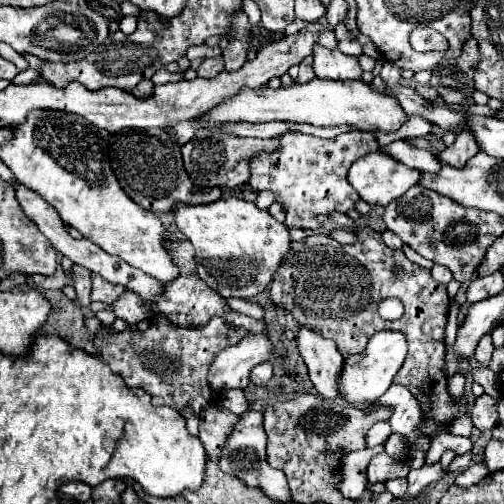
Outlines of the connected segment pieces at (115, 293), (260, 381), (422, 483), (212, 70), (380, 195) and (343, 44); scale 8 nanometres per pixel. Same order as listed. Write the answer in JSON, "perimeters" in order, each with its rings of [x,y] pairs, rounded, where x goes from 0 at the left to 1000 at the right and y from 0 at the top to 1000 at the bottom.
{"perimeters":[[[[185,546],[185,573],[181,573],[181,593],[200,597],[200,601],[224,601],[236,585],[244,585],[252,573],[228,562],[208,558],[196,546]]],[[[538,720],[506,724],[502,736],[498,736],[498,760],[506,760],[506,764],[526,764],[538,748],[542,748],[542,728],[538,728]]],[[[871,919],[855,923],[855,927],[839,923],[835,931],[815,931],[812,935],[812,978],[808,978],[808,986],[827,982],[839,966],[855,962],[859,954],[871,954],[875,946],[879,942],[875,942],[875,923]]],[[[438,109],[435,113],[423,113],[423,117],[407,117],[395,137],[391,137],[391,153],[403,153],[403,157],[419,157],[427,153],[431,145],[438,145],[442,133],[442,121],[438,121]]],[[[744,300],[708,315],[692,335],[692,363],[732,407],[768,411],[796,391],[819,363],[827,363],[831,339],[808,327],[788,327],[764,304]]],[[[677,46],[677,50],[665,50],[665,69],[669,69],[669,77],[673,77],[673,97],[685,105],[685,109],[694,109],[702,113],[712,113],[718,109],[718,93],[708,77],[700,77],[692,65],[688,65],[688,58],[685,58],[685,50]]]]}

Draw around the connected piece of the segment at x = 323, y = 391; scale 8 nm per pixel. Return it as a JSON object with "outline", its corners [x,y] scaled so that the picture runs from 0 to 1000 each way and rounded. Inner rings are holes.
{"outline":[[[593,649],[589,688],[613,732],[613,752],[629,780],[645,792],[665,792],[665,756],[681,724],[681,708],[669,696],[669,685],[609,649]]]}

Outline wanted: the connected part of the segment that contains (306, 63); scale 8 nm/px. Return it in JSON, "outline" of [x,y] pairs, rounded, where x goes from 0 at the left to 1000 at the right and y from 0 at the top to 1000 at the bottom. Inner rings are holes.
{"outline":[[[605,113],[597,125],[593,125],[593,149],[589,149],[589,165],[605,165],[605,161],[617,161],[625,157],[625,145],[621,145],[621,133],[617,133],[621,117],[617,113]]]}

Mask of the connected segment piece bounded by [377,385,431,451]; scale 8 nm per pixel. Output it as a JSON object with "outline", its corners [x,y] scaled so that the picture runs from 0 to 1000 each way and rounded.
{"outline":[[[780,764],[776,772],[768,772],[768,780],[760,788],[748,792],[748,800],[760,808],[776,808],[772,843],[776,843],[780,859],[792,859],[812,875],[819,895],[851,891],[855,875],[847,867],[839,867],[835,859],[827,859],[831,839],[835,839],[835,808],[831,808],[827,792],[819,792],[819,784],[812,780],[808,768]]]}

